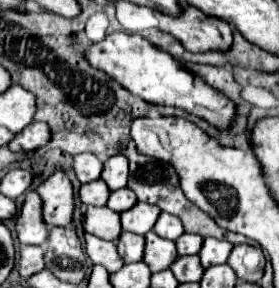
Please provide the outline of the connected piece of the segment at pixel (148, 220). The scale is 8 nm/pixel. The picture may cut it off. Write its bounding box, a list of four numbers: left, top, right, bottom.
[121,202,161,234]

